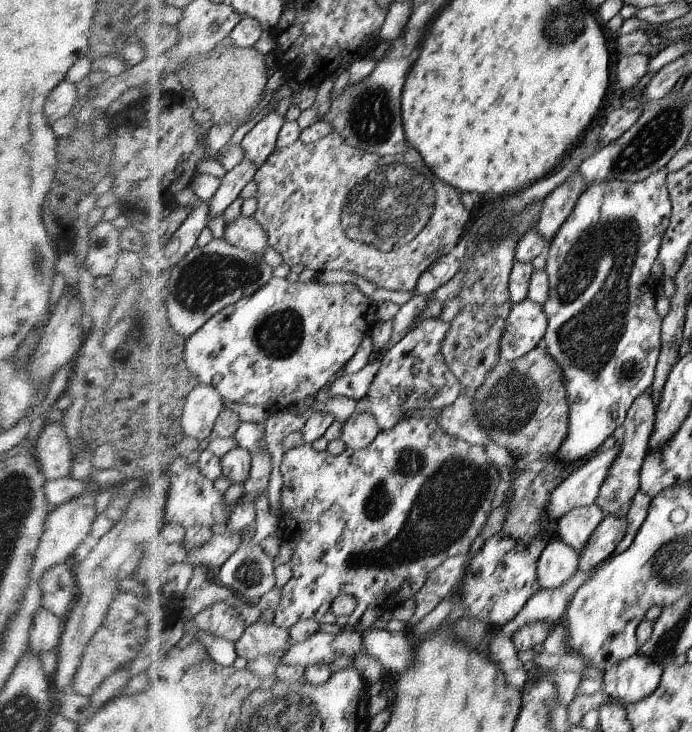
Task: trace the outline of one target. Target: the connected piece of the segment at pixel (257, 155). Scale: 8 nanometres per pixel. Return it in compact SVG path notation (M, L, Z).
M276 110L262 119L242 141L247 159L263 167L277 151L279 136L286 123L286 117L280 116Z

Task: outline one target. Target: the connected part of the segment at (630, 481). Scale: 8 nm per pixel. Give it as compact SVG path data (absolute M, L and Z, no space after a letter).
M648 390L633 402L623 422L625 434L621 447L606 475L606 486L602 486L602 492L598 494L598 502L596 502L604 512L615 517L624 517L627 514L634 495L640 490L639 474L643 460L647 456L649 434L653 431L655 412L655 404Z

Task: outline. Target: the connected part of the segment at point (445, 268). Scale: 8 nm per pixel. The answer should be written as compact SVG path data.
M446 255L434 262L426 273L418 278L416 292L426 297L433 294L441 286L444 286L459 270L459 260L453 255Z

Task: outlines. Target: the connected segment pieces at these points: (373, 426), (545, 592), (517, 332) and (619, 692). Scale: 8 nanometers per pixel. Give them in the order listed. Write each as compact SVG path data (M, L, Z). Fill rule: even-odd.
M357 412L343 425L342 437L347 442L348 448L362 450L372 445L382 431L381 424L372 413Z
M578 569L564 585L553 589L542 589L512 621L500 628L504 636L512 638L513 634L523 626L541 620L550 619L552 622L556 622L558 618L566 614L576 591L591 577L593 570Z
M528 297L521 303L513 303L501 336L500 360L510 362L536 349L544 341L547 328L548 316L544 306Z
M637 652L603 673L603 688L612 702L626 706L628 703L638 702L652 694L661 681L663 669L660 663L654 663L642 652Z

